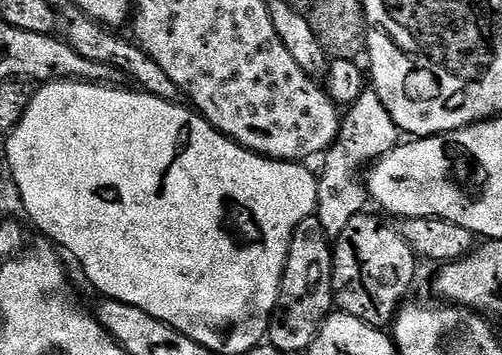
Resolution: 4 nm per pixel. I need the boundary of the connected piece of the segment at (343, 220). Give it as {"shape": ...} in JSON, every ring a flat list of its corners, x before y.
{"shape":[[366,89,343,112,340,121,340,132,332,146,324,152,324,172,319,172,316,184,318,185,318,201,316,202,316,216,322,221,322,229,326,229,328,238,336,240,346,229,346,224,356,215,365,214,369,206,370,196,361,169,381,159,390,153,401,142,400,126,390,117,390,109,382,105,382,97,371,89]]}

